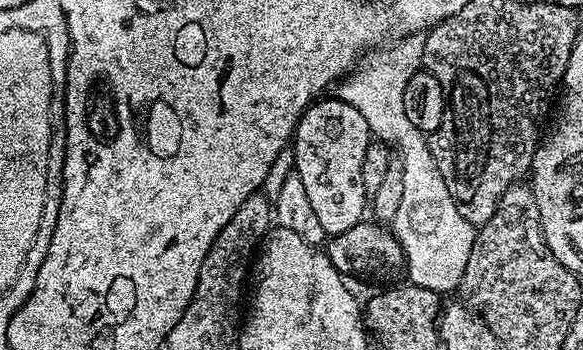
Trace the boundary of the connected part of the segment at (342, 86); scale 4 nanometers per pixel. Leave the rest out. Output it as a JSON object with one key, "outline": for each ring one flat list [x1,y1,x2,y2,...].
{"outline":[[407,34,396,41,394,46,386,45,370,53,356,72,336,83,335,94,351,104,351,108,359,108,363,120,367,120,370,135,388,142,403,160,403,201,399,203,399,212,395,212,391,229,405,253,403,270,409,273,408,281,419,288,448,296,461,285,471,248,477,239,477,230,467,220,463,220,463,216,459,216,455,199,451,192,447,192,447,184,443,184,439,168,435,168,428,137,422,130,415,128,411,120,407,120,407,111,403,108,407,80,411,80,411,76,422,69,425,34]]}

